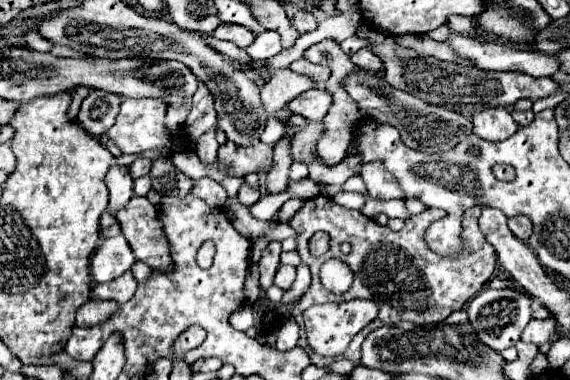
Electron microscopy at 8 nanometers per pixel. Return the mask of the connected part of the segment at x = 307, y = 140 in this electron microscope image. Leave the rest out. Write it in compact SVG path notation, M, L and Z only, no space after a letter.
M309 122L305 128L295 126L295 136L293 136L293 146L291 146L293 160L309 164L311 160L319 158L315 148L321 134L323 134L323 122Z

